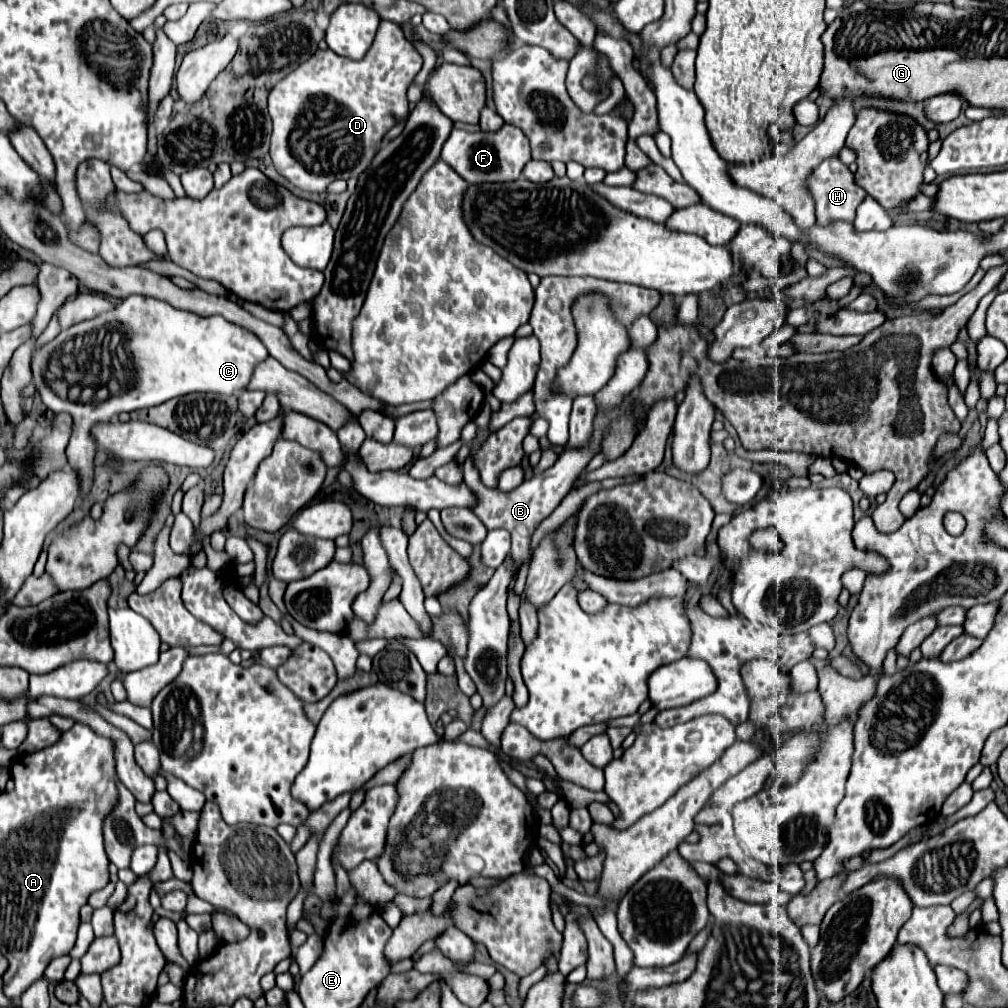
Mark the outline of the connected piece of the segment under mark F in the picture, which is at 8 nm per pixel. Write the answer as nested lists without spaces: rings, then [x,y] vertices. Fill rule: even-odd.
[[[503,125],[497,131],[465,131],[453,129],[449,139],[443,145],[441,159],[451,165],[467,183],[507,183],[521,177],[521,171],[527,161],[531,161],[529,141],[517,127]]]

